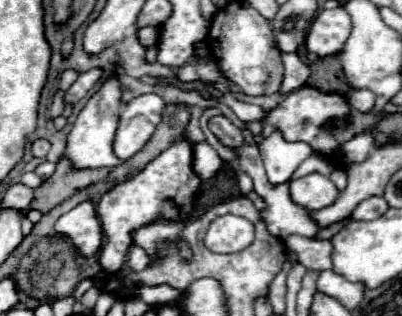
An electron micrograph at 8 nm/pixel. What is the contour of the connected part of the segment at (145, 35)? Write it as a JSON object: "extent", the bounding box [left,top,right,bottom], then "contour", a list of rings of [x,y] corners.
{"extent":[138,27,160,47],"contour":[[[142,27],[138,29],[138,41],[144,45],[144,47],[150,47],[158,41],[158,35],[160,35],[160,29],[158,27]]]}

